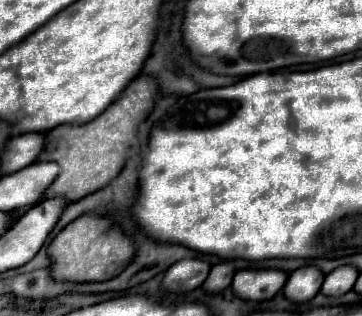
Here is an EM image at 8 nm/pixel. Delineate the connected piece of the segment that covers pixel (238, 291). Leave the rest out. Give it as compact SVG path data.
M240 270L234 274L232 292L240 300L270 300L284 284L286 272L280 270Z

